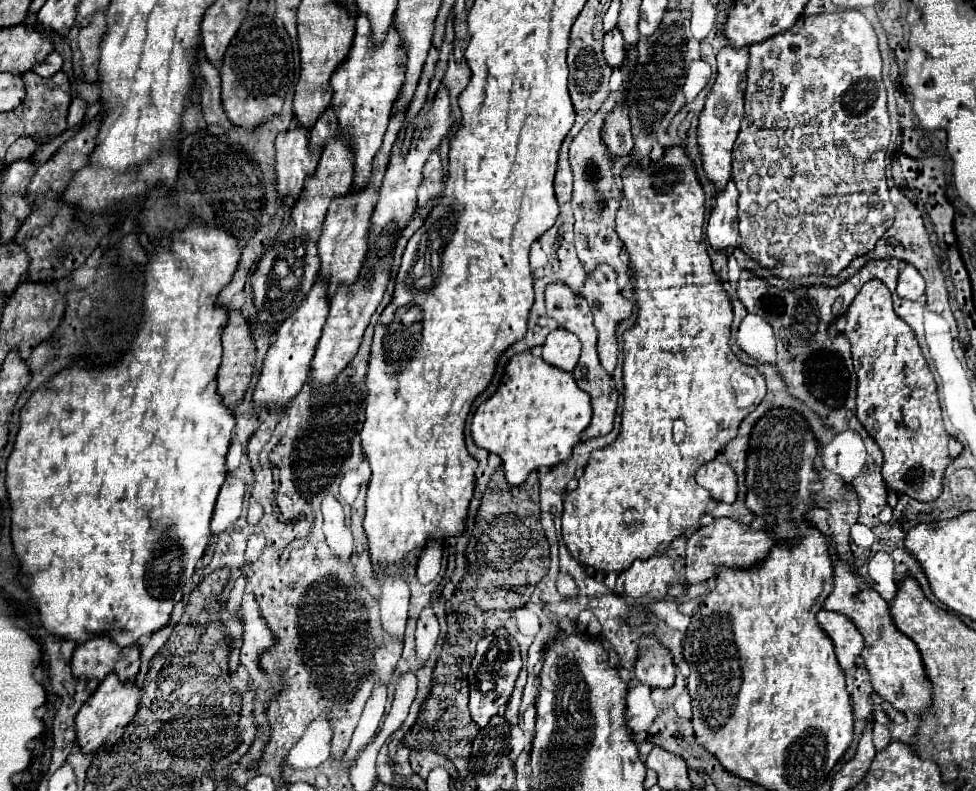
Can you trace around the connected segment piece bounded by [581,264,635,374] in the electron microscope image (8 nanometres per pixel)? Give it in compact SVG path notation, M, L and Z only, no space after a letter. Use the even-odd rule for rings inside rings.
M601 264L601 266L595 268L593 274L587 276L585 290L581 292L581 296L589 302L589 308L591 308L593 318L595 318L595 328L597 328L597 334L599 334L599 340L597 340L599 362L601 362L603 370L607 370L607 374L613 374L613 370L617 366L617 352L619 352L619 348L617 348L617 338L615 338L615 326L617 326L619 320L629 318L633 308L635 308L627 298L623 298L619 294L615 278L617 278L615 270L611 266L607 266L607 264Z

